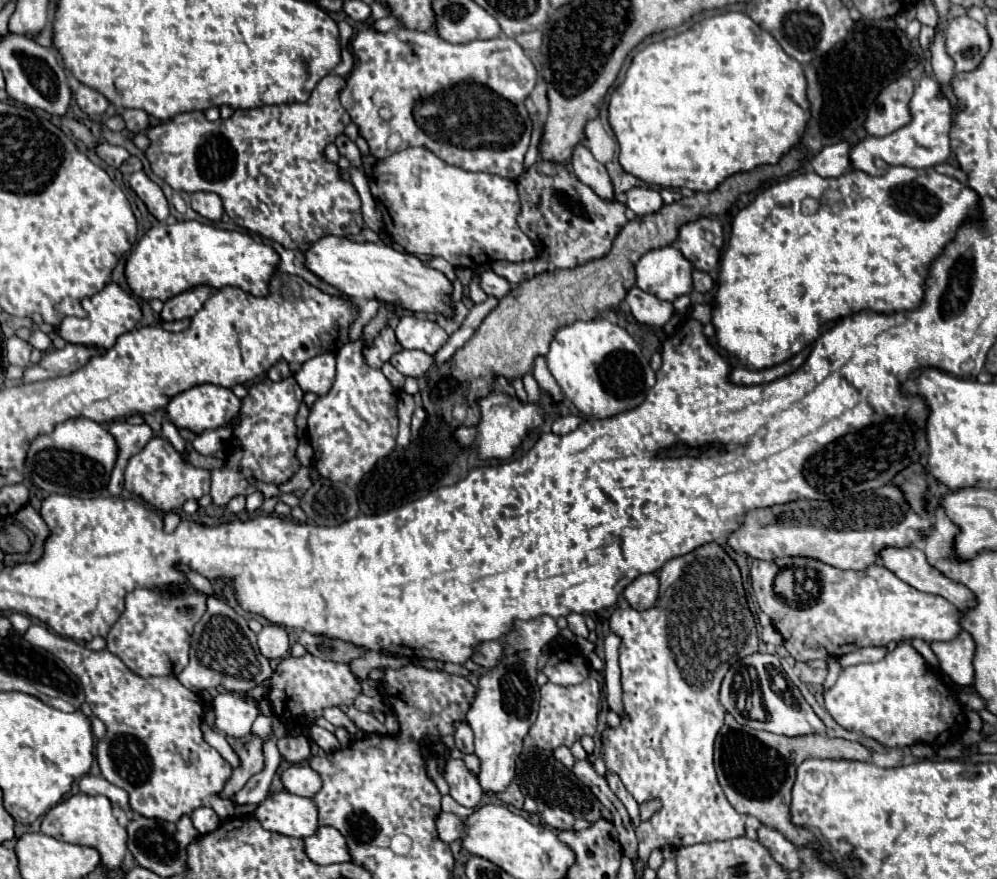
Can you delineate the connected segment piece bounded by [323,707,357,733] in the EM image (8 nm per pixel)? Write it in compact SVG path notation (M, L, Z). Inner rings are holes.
M339 707L325 709L325 711L323 711L323 717L325 717L327 721L331 721L335 727L343 725L343 727L347 727L347 731L349 731L349 733L357 733L355 723L353 723L353 721L349 721L349 719L347 719L347 715L345 715Z

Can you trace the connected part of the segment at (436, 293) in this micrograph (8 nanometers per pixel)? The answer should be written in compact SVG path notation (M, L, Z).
M323 235L305 249L305 267L321 281L333 285L343 295L357 301L377 297L383 303L395 303L409 311L435 311L445 317L451 315L447 303L441 299L453 289L447 277L435 269L425 267L417 257L399 253L385 243L359 243L347 237Z

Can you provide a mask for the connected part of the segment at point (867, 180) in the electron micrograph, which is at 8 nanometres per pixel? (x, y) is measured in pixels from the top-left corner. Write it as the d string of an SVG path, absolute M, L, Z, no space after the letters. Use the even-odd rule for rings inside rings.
M889 167L885 175L881 177L873 177L865 171L859 169L849 169L845 175L841 177L821 177L815 171L811 173L801 173L783 181L777 181L773 185L769 185L765 191L761 191L761 195L755 197L753 203L749 203L745 209L741 209L731 225L731 237L727 247L721 253L721 263L719 263L719 277L717 277L717 293L713 297L713 311L711 311L711 323L715 327L715 339L717 345L723 347L731 357L735 357L741 365L745 365L751 371L761 371L773 365L779 365L783 361L789 361L795 353L799 353L805 345L813 343L823 331L827 331L829 323L835 323L847 315L859 313L863 309L873 309L879 313L895 313L895 311L907 311L907 309L915 309L921 299L923 299L923 289L925 289L925 277L929 271L929 265L933 259L937 259L943 251L943 247L955 237L957 227L969 219L969 217L977 217L979 213L979 197L973 189L969 189L967 185L959 183L953 177L941 175L935 169L927 171L927 169L913 169L913 167ZM805 197L815 197L821 207L819 211L809 217L801 213L801 201Z

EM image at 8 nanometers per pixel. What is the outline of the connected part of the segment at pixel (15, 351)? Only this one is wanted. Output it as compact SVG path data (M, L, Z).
M19 337L9 339L7 343L7 359L11 365L19 365L19 367L27 367L29 363L29 353L31 353L31 345Z

